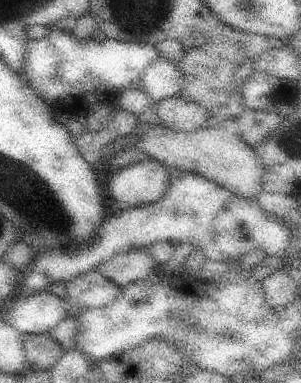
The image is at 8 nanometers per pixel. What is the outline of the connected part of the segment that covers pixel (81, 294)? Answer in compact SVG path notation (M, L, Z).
M98 269L68 282L66 290L70 306L80 305L83 309L102 308L116 302L122 294L122 288Z

